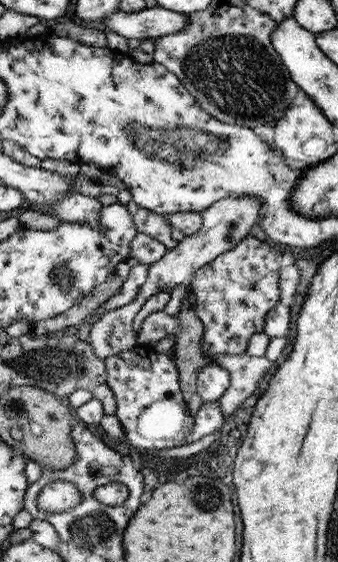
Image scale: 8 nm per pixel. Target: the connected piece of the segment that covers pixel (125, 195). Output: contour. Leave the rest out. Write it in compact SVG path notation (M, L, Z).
M129 189L119 190L117 201L127 207L130 214L134 217L135 227L138 233L145 233L157 239L171 249L177 246L178 242L171 237L171 223L164 214L155 213L137 205L133 201L132 194Z

